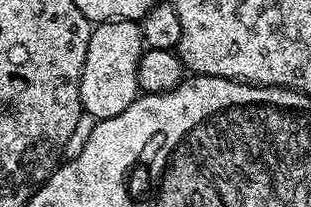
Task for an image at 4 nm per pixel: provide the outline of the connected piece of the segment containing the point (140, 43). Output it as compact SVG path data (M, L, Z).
M111 19L107 23L96 23L92 26L89 53L85 53L85 69L81 69L81 105L86 114L92 115L98 121L117 117L117 113L125 113L125 109L133 105L133 101L141 94L138 65L144 50L143 29L134 19Z

